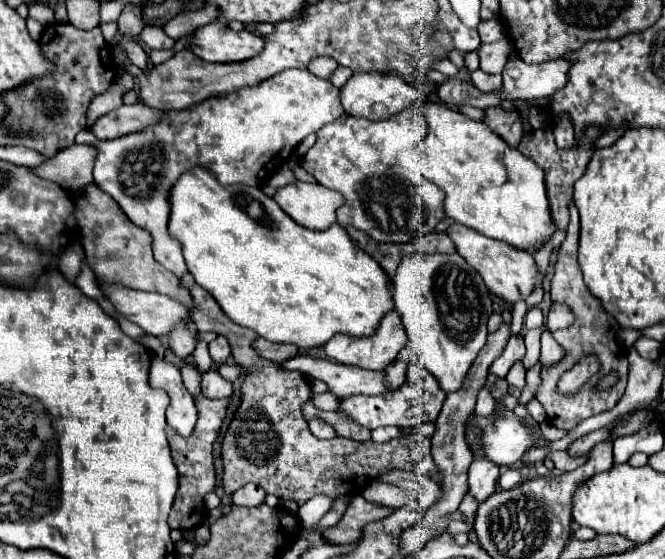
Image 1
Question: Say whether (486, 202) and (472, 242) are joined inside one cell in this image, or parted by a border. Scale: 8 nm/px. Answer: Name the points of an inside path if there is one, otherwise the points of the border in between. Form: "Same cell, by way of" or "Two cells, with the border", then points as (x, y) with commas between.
Two cells, with the border (453, 222), (475, 229), (478, 233), (490, 237), (490, 239), (503, 241), (505, 244), (519, 249), (521, 252), (533, 253)

